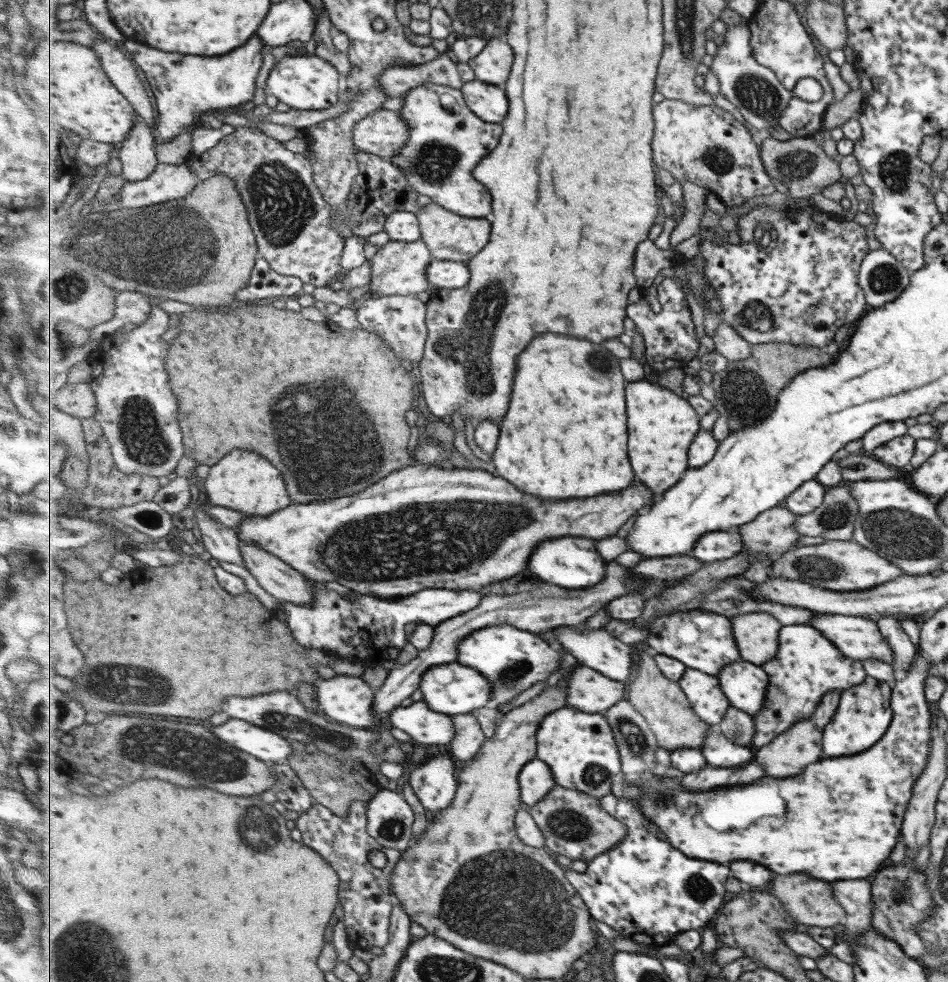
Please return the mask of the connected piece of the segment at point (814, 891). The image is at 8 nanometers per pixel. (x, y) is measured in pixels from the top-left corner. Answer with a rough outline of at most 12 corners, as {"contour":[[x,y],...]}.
{"contour":[[777,876],[772,894],[800,924],[846,921],[829,882]]}

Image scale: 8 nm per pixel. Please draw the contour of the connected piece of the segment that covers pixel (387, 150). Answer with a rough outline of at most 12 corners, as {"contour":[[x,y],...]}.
{"contour":[[400,112],[355,127],[358,152],[393,158],[411,140]]}

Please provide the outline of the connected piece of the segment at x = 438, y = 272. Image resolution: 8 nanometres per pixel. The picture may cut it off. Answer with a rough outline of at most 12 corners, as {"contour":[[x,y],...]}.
{"contour":[[433,260],[434,290],[460,289],[472,274],[467,262]]}

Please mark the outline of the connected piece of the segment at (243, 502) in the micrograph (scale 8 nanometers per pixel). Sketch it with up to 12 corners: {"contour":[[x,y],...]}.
{"contour":[[235,450],[198,489],[210,506],[266,517],[293,503],[281,470]]}

